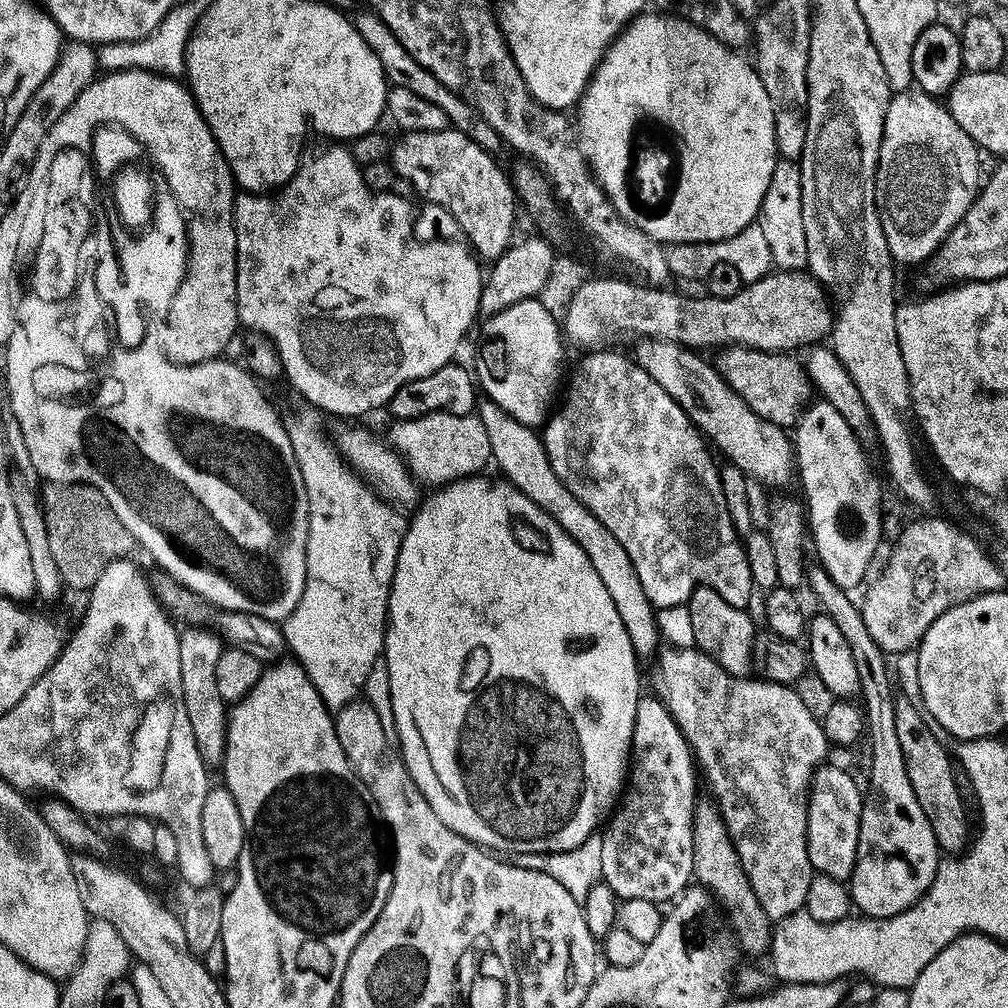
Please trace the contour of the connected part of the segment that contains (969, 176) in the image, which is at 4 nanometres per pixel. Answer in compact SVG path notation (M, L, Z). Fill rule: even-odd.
M921 90L897 92L893 95L886 110L878 158L876 205L880 211L882 230L886 234L886 246L890 246L890 254L897 265L923 265L929 256L940 249L940 243L947 238L950 230L958 226L982 187L980 156L981 149L976 147L970 134L966 134L966 130L954 122L947 107L939 99Z

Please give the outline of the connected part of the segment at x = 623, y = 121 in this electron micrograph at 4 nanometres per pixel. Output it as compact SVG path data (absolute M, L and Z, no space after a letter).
M648 10L636 16L616 35L616 41L605 50L591 82L580 95L580 103L574 112L574 127L584 161L620 217L659 244L711 244L714 240L729 240L760 215L760 203L770 186L770 178L778 159L774 136L774 106L770 106L766 86L762 86L762 78L758 78L755 67L749 61L747 64L740 56L743 55L737 49L718 42L718 38L706 34L706 30L694 26L689 20L683 20L675 14Z

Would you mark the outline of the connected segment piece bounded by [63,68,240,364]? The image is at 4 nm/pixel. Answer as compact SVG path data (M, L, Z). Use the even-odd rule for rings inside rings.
M131 68L121 72L104 72L78 94L77 100L64 115L63 123L76 132L95 133L96 129L115 126L129 132L152 161L155 171L168 184L176 204L180 207L188 236L188 268L184 272L178 290L168 303L164 320L164 346L162 352L175 364L201 364L215 360L232 340L240 324L236 305L236 222L234 209L238 185L232 179L232 171L202 114L196 105L187 83L171 76L160 76Z

